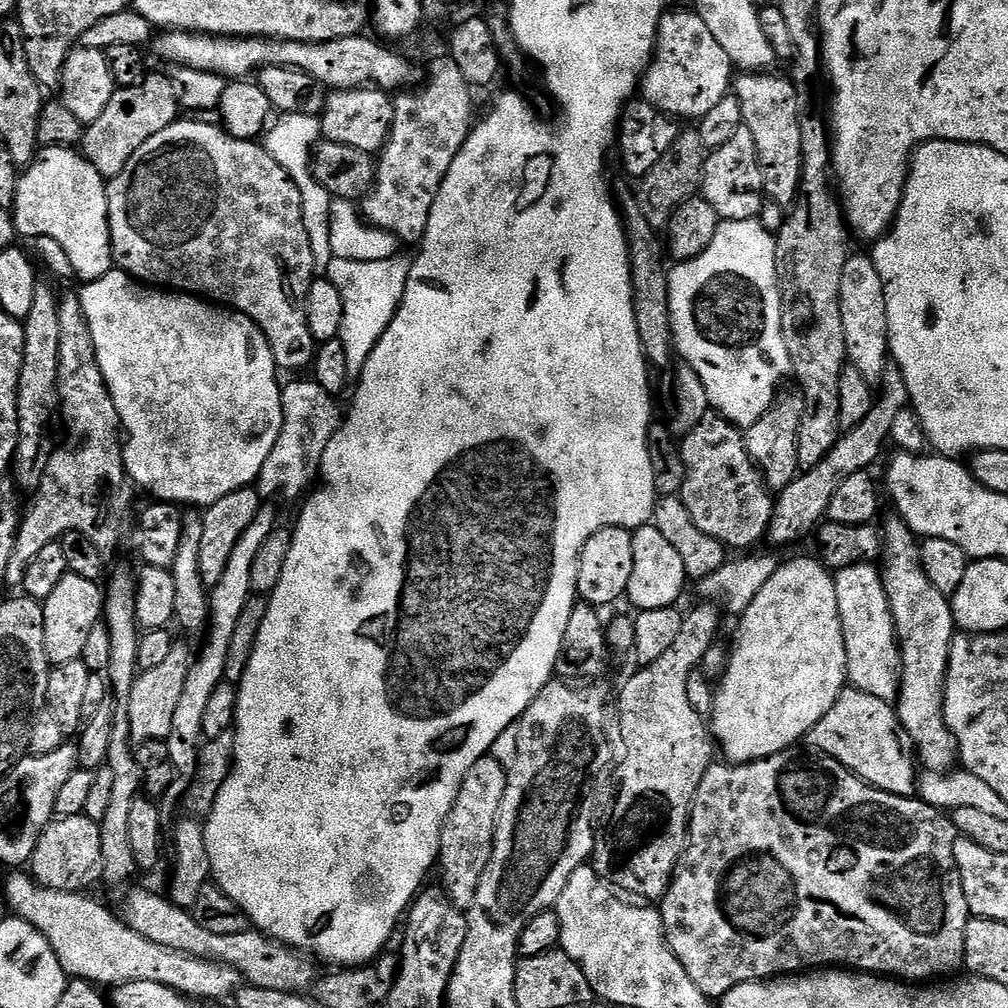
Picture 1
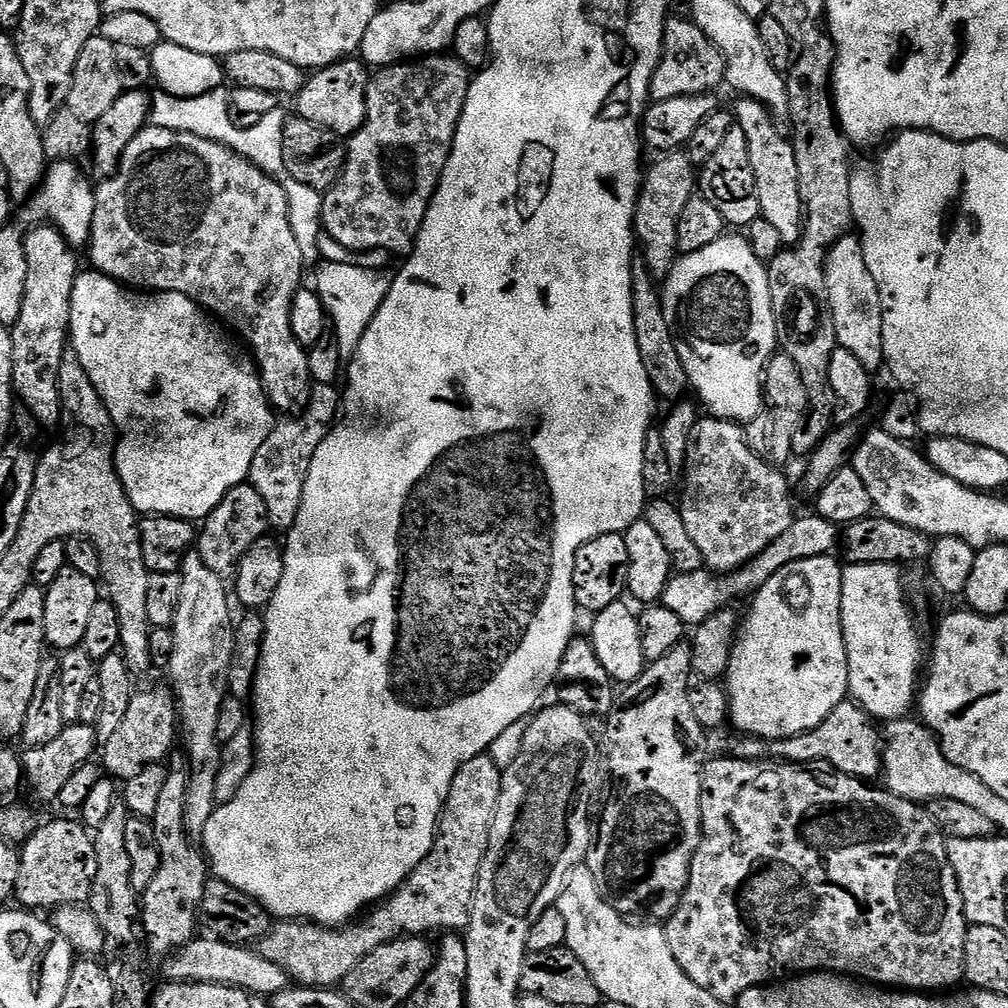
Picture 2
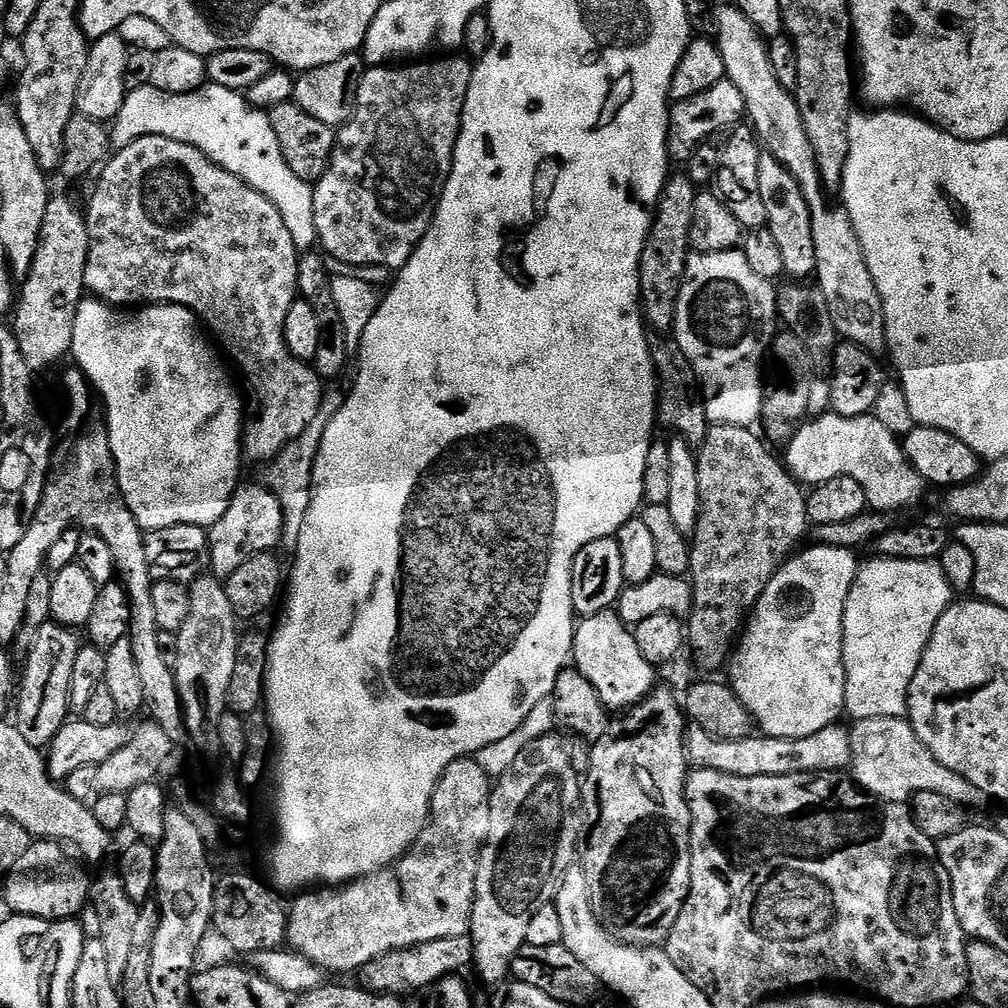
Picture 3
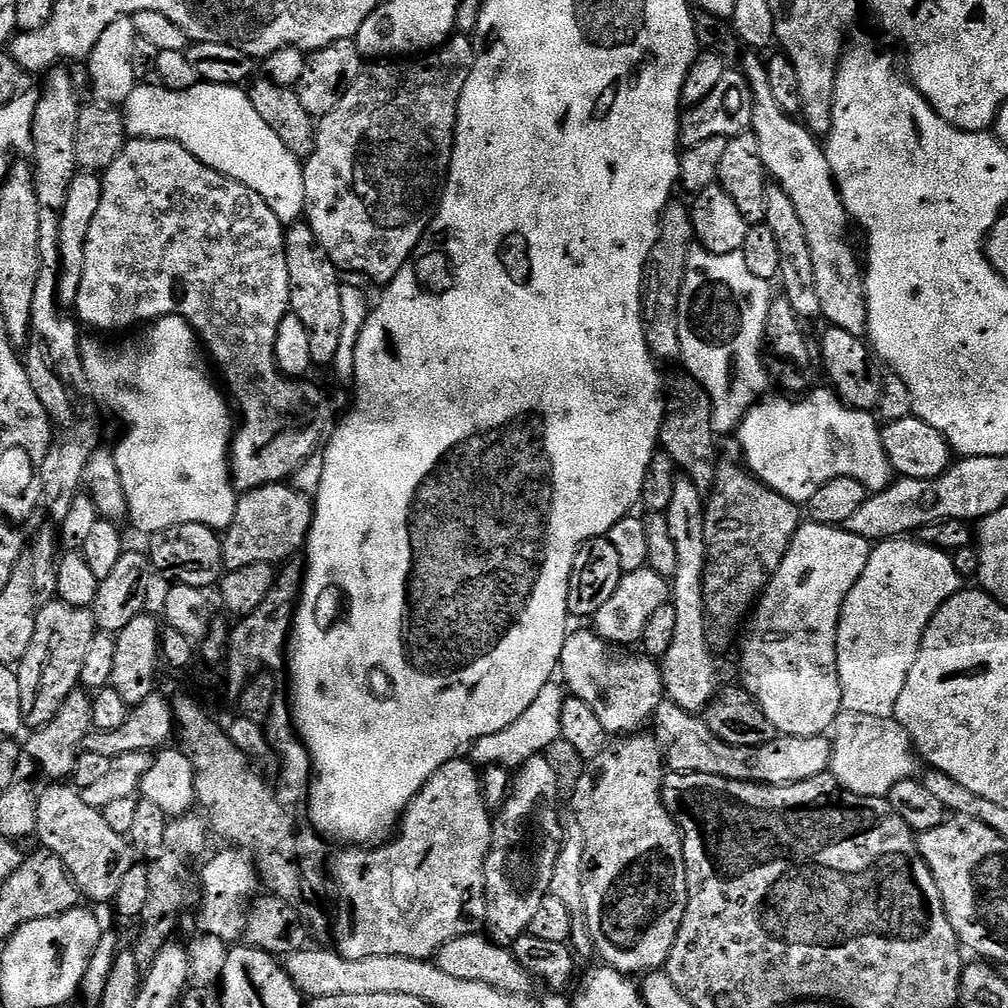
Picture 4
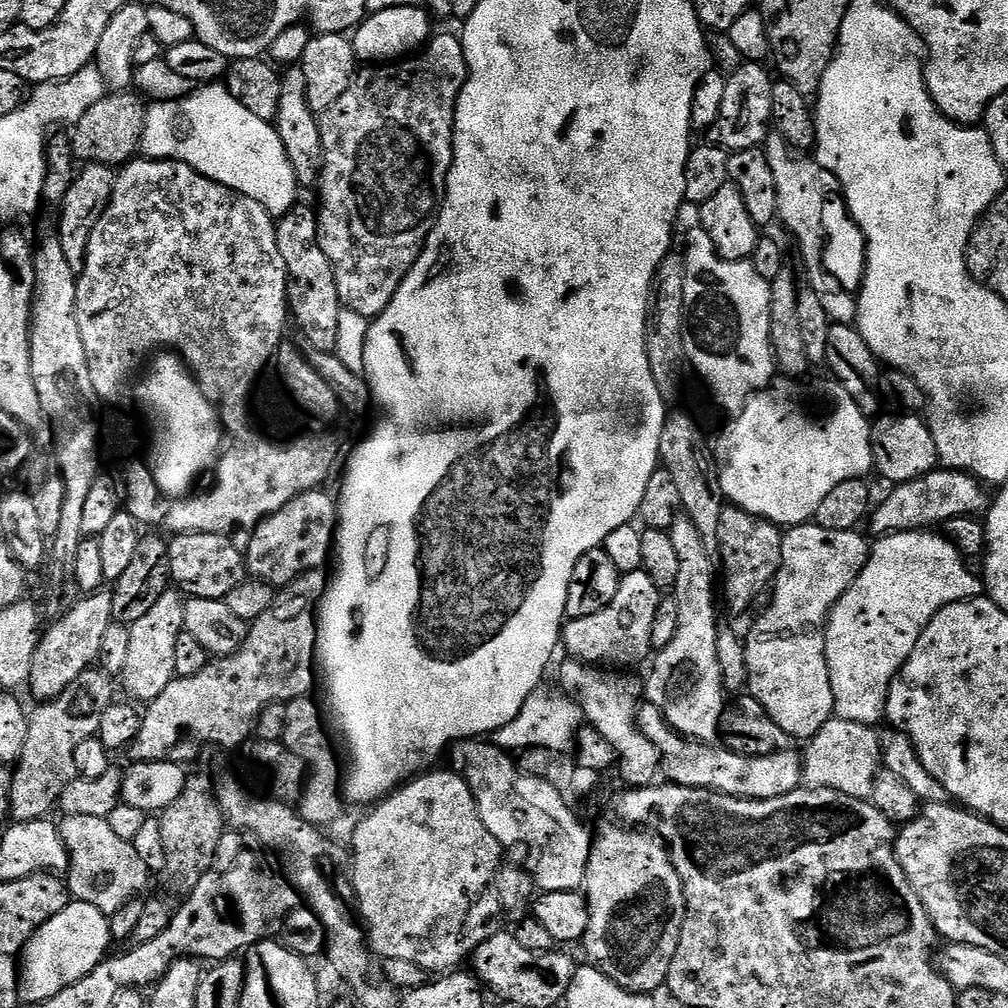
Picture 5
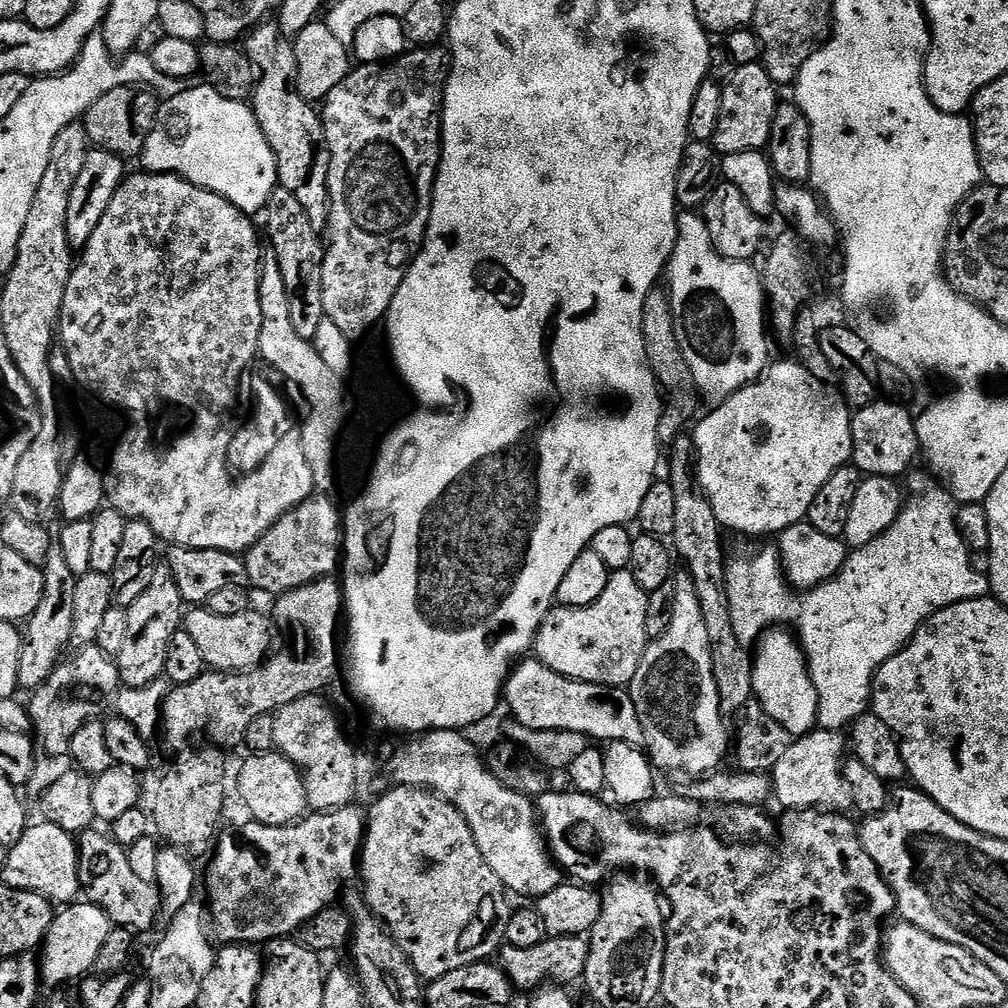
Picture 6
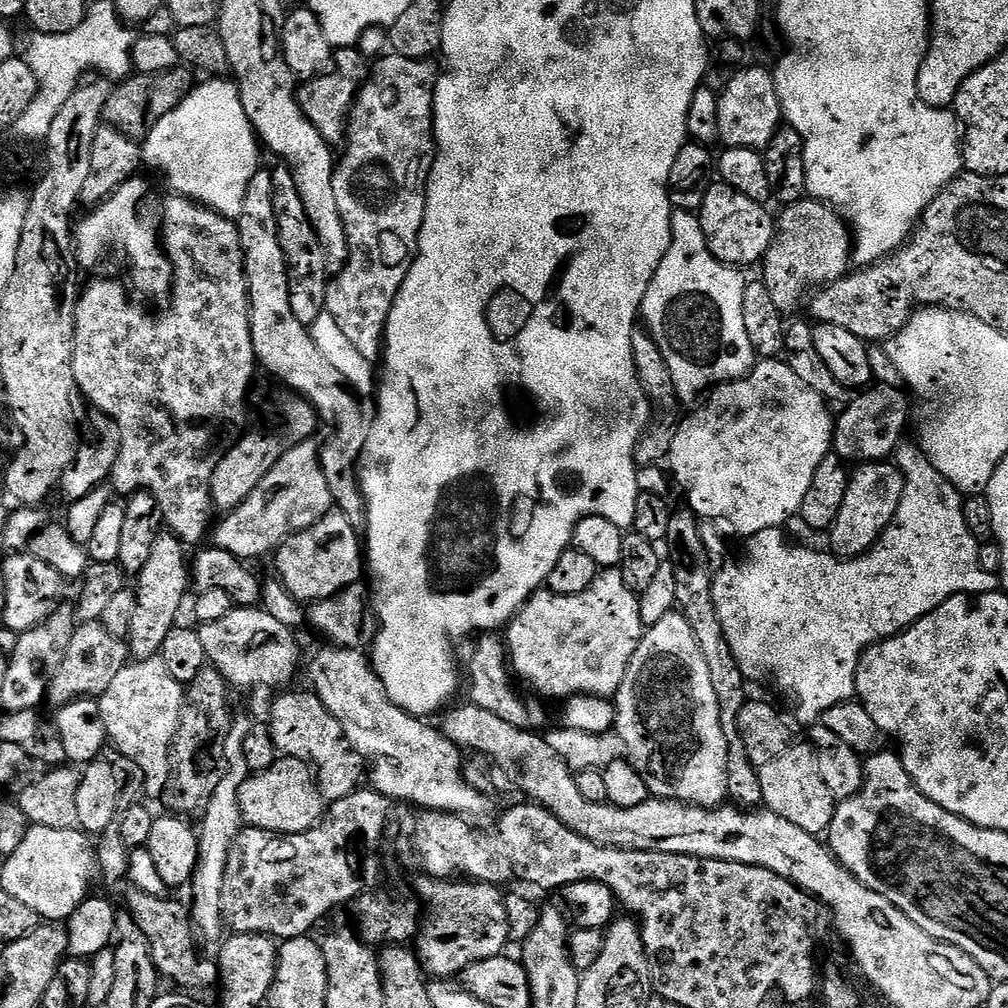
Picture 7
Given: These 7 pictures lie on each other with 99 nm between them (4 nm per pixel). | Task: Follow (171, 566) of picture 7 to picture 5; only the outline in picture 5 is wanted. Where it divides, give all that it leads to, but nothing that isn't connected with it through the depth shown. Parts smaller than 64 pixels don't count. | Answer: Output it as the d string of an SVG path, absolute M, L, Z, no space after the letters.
M165 590L158 602L130 626L130 646L127 647L126 666L122 673L124 688L131 699L136 702L147 702L158 698L166 686L177 677L174 670L174 642L184 627L185 597L176 590Z

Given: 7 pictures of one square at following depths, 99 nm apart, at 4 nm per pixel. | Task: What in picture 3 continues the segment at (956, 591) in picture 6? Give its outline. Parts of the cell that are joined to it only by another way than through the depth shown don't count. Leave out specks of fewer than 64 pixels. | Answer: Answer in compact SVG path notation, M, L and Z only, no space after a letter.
M873 558L859 565L856 573L856 581L846 598L846 610L844 611L844 641L842 642L842 658L846 670L846 698L844 699L844 712L852 715L853 721L866 718L904 718L908 714L908 695L910 694L910 682L914 682L914 674L922 662L922 654L934 634L934 626L938 626L938 618L954 603L954 593L950 582L946 582L946 574L942 570L939 559L910 561L893 560L885 558Z

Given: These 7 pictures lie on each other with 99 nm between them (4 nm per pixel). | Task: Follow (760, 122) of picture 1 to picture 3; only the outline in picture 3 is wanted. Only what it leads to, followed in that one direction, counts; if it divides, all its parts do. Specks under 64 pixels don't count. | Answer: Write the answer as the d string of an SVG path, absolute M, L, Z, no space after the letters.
M761 151L758 162L758 187L762 202L766 205L766 227L774 234L775 243L782 253L783 275L796 282L804 282L816 275L816 255L814 254L814 230L810 218L810 206L802 198L802 186L769 152Z

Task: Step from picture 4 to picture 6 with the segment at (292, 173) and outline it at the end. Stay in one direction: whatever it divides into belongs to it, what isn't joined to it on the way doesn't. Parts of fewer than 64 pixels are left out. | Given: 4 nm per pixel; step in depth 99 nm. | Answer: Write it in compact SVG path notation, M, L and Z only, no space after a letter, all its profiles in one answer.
M211 86L190 89L184 94L178 94L173 100L163 101L159 119L163 122L157 123L150 138L146 138L144 152L138 158L139 163L144 163L141 164L143 171L181 176L191 184L197 184L226 198L249 214L257 214L256 212L260 211L263 213L269 207L272 194L278 187L276 155L274 150L270 150L266 134L262 134L256 115L245 101L226 98Z

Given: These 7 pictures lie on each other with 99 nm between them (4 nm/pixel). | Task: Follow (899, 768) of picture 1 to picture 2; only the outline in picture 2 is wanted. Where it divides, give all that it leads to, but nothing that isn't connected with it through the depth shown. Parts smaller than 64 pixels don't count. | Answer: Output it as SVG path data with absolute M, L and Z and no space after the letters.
M845 702L843 704L839 704L838 706L834 706L834 710L828 717L816 727L814 730L810 730L809 732L803 732L802 734L798 734L797 736L791 736L790 738L786 738L785 740L773 740L771 743L767 745L768 752L767 755L769 757L775 758L781 762L787 762L789 764L810 764L815 765L819 762L821 765L827 766L829 768L835 768L837 772L845 772L848 776L855 776L856 779L862 780L865 782L872 782L881 775L882 772L882 732L878 727L877 721L873 720L871 716L868 715L867 712L864 711L863 708L860 707L859 704L855 702Z

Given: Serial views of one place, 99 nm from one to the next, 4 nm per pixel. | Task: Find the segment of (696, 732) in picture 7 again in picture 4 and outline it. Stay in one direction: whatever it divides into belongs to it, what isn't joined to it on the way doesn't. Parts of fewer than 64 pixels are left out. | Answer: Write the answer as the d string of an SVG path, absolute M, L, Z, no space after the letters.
M687 478L674 482L674 494L670 498L667 518L670 522L670 535L678 553L678 574L670 580L670 602L678 610L674 629L674 642L662 657L664 691L667 699L673 700L682 710L703 713L712 697L725 687L724 664L719 655L709 648L706 642L708 627L704 621L704 567L708 561L706 554L706 500Z

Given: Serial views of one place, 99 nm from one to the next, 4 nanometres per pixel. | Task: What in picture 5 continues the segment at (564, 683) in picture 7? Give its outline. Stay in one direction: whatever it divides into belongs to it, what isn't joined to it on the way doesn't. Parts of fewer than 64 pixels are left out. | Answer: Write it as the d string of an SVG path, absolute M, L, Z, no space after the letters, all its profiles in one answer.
M643 570L623 573L620 577L618 594L614 594L610 606L598 610L598 614L590 614L565 623L562 629L562 644L565 649L568 647L567 655L597 666L620 666L616 664L634 663L636 648L645 647L650 638L650 630L654 626L654 614L658 614L658 602L661 595L661 589L656 587L655 582Z

